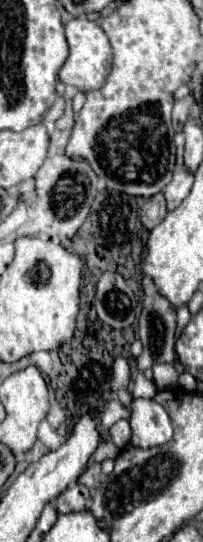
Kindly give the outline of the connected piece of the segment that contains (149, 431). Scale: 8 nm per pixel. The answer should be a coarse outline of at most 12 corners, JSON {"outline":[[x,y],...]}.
{"outline":[[132,400],[132,446],[172,440],[170,416],[156,400]]}

